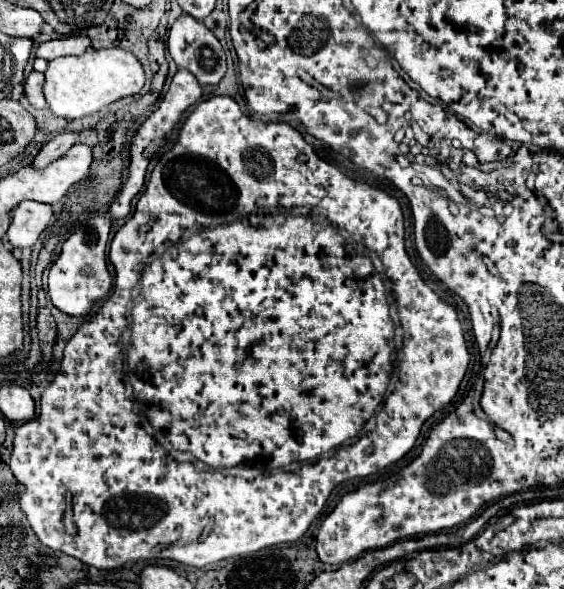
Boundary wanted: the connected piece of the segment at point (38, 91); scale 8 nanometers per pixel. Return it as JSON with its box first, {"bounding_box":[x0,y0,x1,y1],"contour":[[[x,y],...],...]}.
{"bounding_box":[24,71,46,109],"contour":[[[32,71],[28,75],[28,79],[24,81],[24,91],[26,91],[26,97],[30,101],[32,107],[36,109],[46,109],[46,101],[44,101],[44,95],[42,95],[42,87],[44,87],[44,75],[38,73],[38,71]]]}

